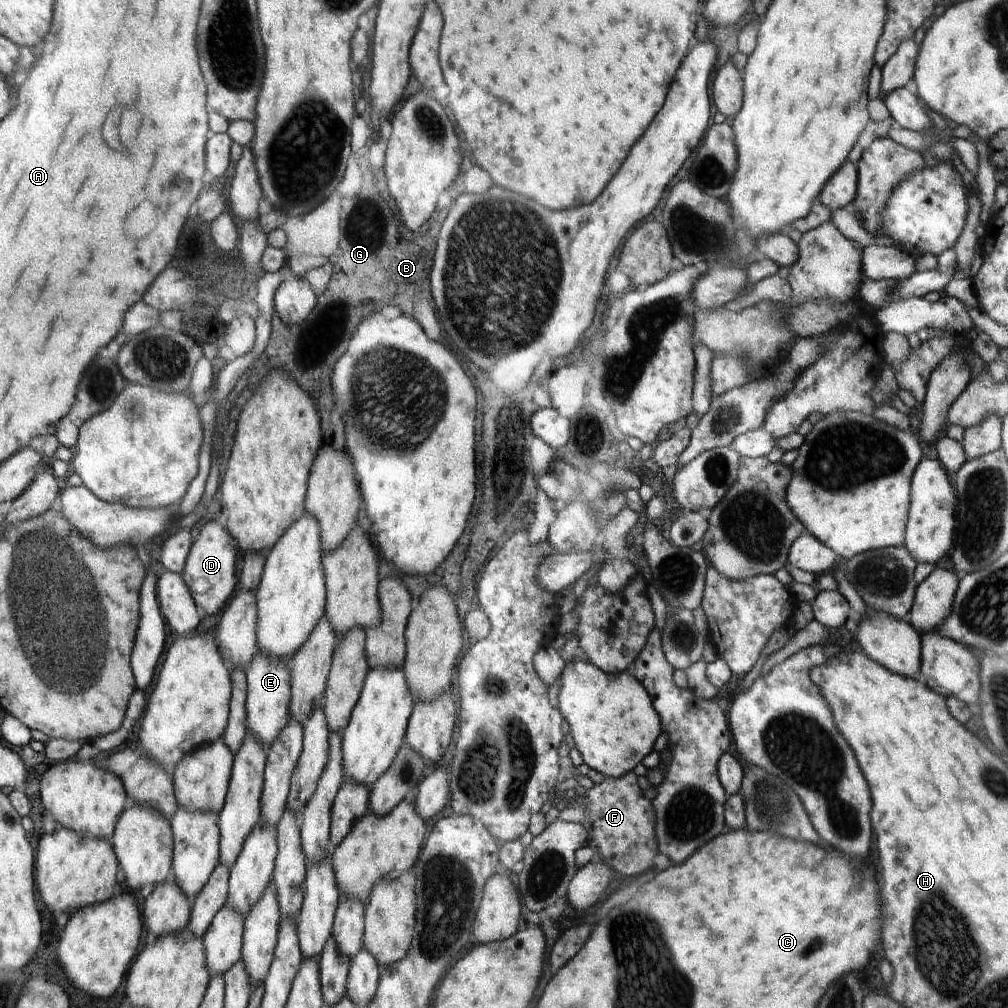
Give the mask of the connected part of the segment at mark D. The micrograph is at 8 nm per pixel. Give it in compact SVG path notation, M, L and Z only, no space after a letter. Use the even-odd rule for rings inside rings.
M213 520L200 528L200 534L195 545L191 547L190 557L183 571L184 578L188 578L188 586L192 586L191 594L196 594L196 602L208 616L218 614L236 590L236 554L232 550L232 538L216 522L217 520Z

